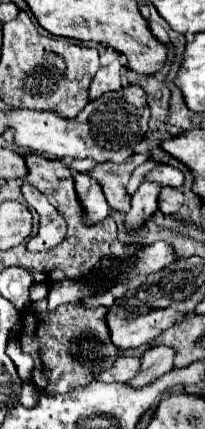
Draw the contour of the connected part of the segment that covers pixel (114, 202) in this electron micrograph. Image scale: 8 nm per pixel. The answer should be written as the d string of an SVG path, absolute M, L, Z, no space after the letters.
M149 152L145 154L137 154L133 158L129 158L129 162L125 164L113 164L113 162L105 162L105 164L97 164L93 170L89 170L89 174L93 174L93 178L97 178L97 182L101 182L103 190L105 190L105 198L109 202L109 206L113 210L119 212L129 212L131 210L131 196L127 194L127 182L129 182L129 172L133 172L141 162L149 160Z

